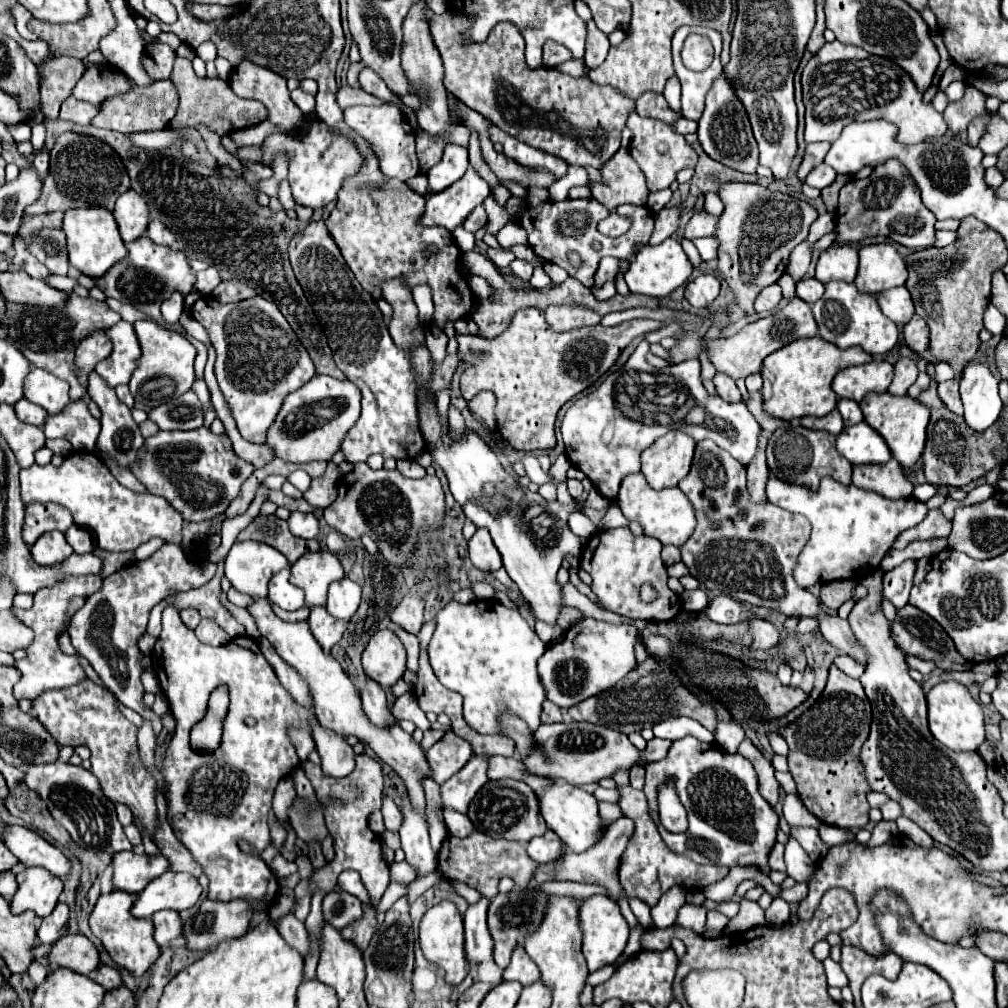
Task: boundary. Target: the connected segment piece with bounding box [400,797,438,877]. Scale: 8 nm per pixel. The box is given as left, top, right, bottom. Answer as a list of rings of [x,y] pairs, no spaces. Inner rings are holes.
[[[404,797],[402,815],[404,815],[404,823],[400,829],[400,839],[402,839],[402,849],[406,853],[406,861],[418,871],[418,877],[424,877],[430,871],[436,871],[438,865],[436,853],[430,847],[428,827],[424,819],[414,813],[408,797]]]

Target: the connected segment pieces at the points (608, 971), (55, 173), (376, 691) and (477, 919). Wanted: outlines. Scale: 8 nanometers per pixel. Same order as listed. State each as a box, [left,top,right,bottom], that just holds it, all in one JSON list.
[[588,965,614,987],[28,133,130,213],[362,679,396,727],[464,897,492,963]]

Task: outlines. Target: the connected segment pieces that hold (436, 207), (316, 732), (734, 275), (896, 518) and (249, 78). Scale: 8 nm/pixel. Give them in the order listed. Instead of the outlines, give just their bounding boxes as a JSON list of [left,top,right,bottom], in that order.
[[420,167,490,229],[312,721,354,777],[714,183,818,315],[766,473,928,589],[228,61,304,131]]

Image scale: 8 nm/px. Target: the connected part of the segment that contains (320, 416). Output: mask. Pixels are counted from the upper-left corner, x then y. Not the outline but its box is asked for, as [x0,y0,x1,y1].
[266,375,360,463]

